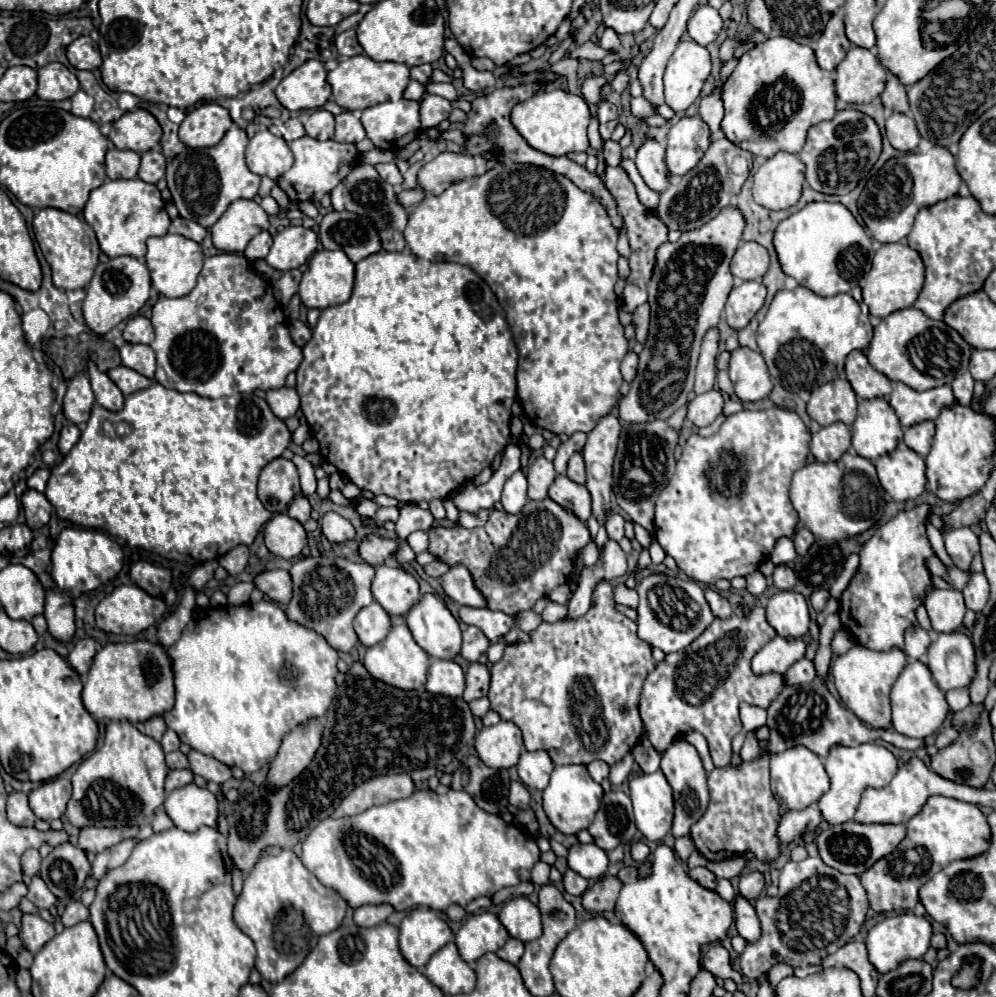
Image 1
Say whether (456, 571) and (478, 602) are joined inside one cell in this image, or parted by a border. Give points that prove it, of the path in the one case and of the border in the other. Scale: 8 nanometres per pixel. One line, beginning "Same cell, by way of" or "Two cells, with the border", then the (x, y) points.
Same cell, by way of (467, 584)

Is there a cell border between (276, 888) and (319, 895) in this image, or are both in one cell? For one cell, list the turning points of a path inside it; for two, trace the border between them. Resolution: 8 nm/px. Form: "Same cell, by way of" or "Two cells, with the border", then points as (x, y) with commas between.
Same cell, by way of (298, 892)

